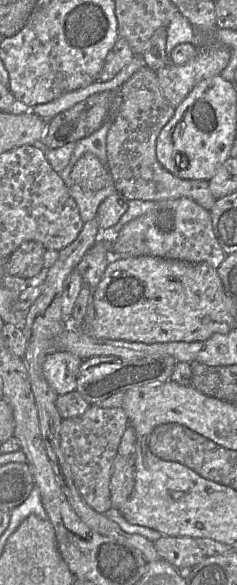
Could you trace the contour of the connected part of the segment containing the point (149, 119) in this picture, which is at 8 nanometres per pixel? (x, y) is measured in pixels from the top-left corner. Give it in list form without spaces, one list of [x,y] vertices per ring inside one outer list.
[[[142,67],[135,72],[121,87],[121,105],[111,119],[106,138],[108,170],[111,174],[117,193],[128,202],[131,200],[161,202],[188,198],[210,211],[217,199],[212,195],[208,181],[182,180],[166,171],[156,157],[156,141],[164,126],[172,119],[175,108],[165,99],[158,82],[156,72],[149,67]]]

